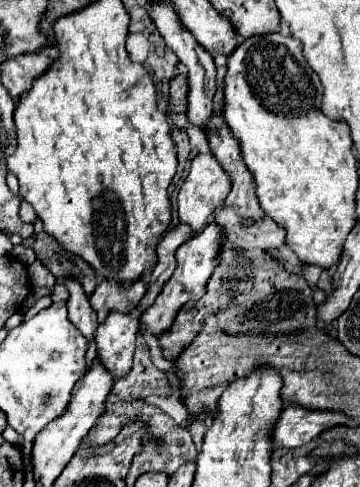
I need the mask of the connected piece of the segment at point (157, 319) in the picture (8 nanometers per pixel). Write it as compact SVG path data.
M210 224L206 226L200 234L196 234L194 238L190 238L188 242L184 242L178 250L176 250L176 260L178 260L178 266L172 274L172 278L164 284L162 292L158 294L158 298L154 300L154 304L142 312L140 316L140 328L144 330L150 330L156 338L162 336L162 332L168 332L178 310L190 302L190 300L200 300L206 292L206 284L208 284L208 278L212 274L212 270L216 268L218 264L218 250L220 250L220 238L222 238L222 228L218 228L218 224Z

